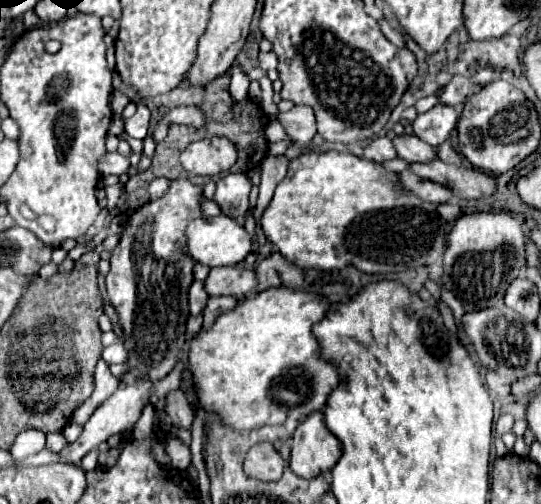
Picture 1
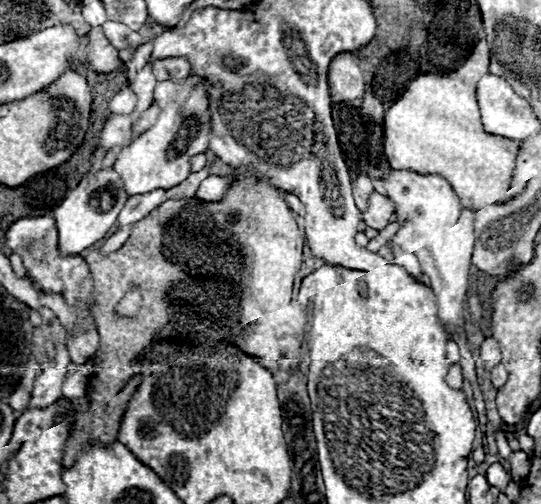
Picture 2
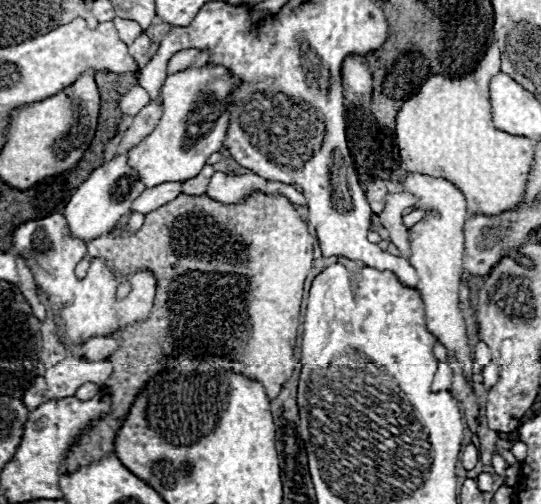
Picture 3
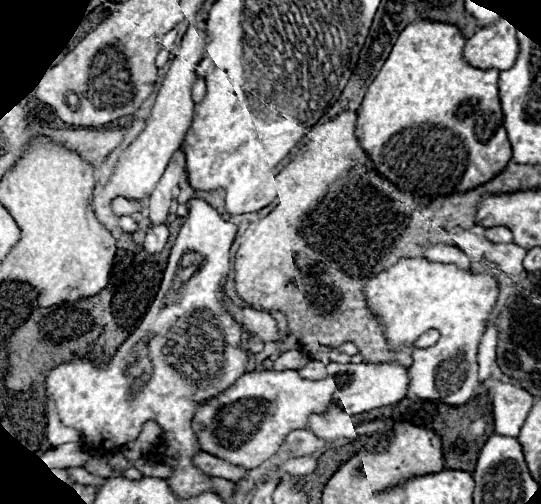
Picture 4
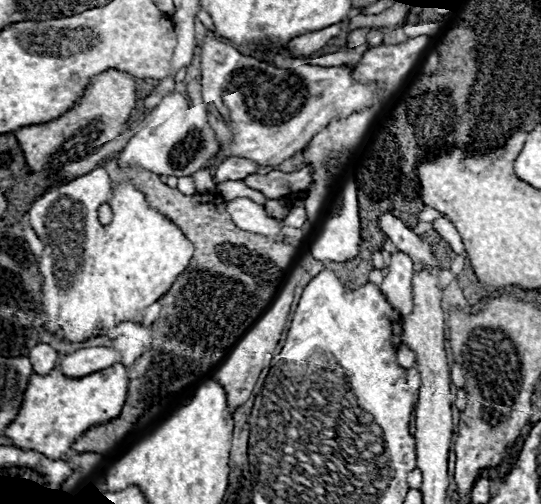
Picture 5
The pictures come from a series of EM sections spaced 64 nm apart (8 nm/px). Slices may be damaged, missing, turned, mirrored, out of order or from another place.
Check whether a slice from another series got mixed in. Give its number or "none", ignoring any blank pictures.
1

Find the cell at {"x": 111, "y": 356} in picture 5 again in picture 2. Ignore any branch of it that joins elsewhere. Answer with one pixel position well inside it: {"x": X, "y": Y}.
{"x": 74, "y": 383}

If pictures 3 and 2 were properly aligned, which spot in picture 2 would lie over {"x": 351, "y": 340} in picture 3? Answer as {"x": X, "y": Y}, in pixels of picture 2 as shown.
{"x": 360, "y": 336}

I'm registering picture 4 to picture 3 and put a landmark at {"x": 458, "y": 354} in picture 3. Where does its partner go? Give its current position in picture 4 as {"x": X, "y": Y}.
{"x": 183, "y": 71}

